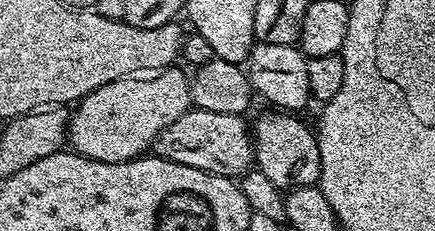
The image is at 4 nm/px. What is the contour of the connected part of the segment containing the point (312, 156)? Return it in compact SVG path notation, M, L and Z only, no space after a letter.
M265 110L257 121L252 121L253 159L256 171L267 174L271 182L282 190L314 186L321 178L321 159L317 133L309 128L297 114L284 110Z

